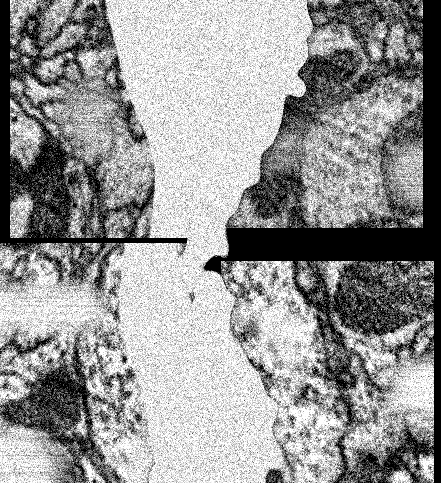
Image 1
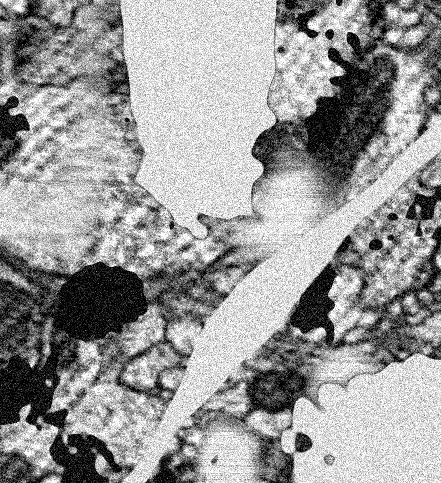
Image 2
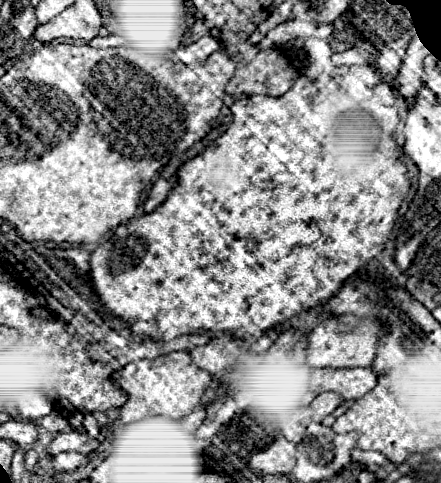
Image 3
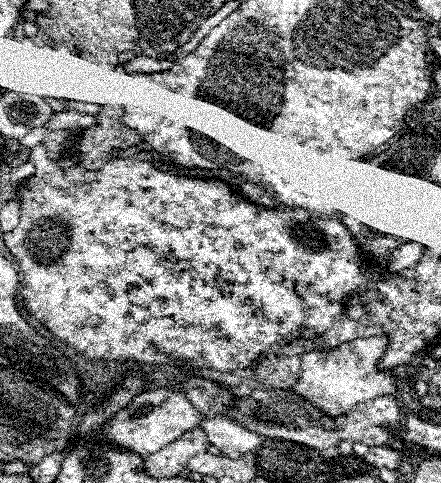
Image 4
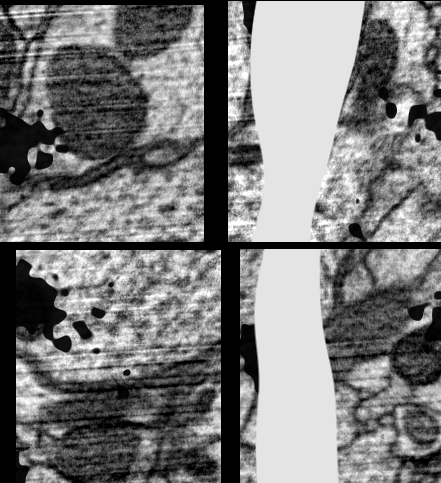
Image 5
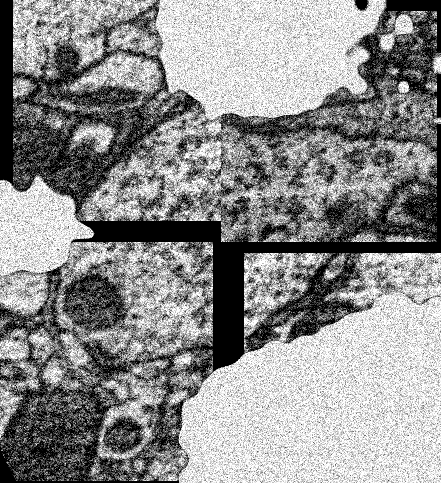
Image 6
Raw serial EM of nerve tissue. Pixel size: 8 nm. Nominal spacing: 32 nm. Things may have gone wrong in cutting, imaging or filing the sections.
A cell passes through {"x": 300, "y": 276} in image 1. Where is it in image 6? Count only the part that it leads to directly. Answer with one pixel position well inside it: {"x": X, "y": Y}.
{"x": 332, "y": 269}

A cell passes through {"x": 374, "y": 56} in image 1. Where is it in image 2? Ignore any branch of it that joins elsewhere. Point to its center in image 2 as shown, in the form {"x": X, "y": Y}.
{"x": 409, "y": 37}

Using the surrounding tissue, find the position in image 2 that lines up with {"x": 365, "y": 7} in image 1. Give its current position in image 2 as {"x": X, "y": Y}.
{"x": 437, "y": 49}

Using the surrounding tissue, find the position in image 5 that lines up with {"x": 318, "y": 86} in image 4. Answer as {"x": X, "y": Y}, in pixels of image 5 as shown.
{"x": 165, "y": 68}

